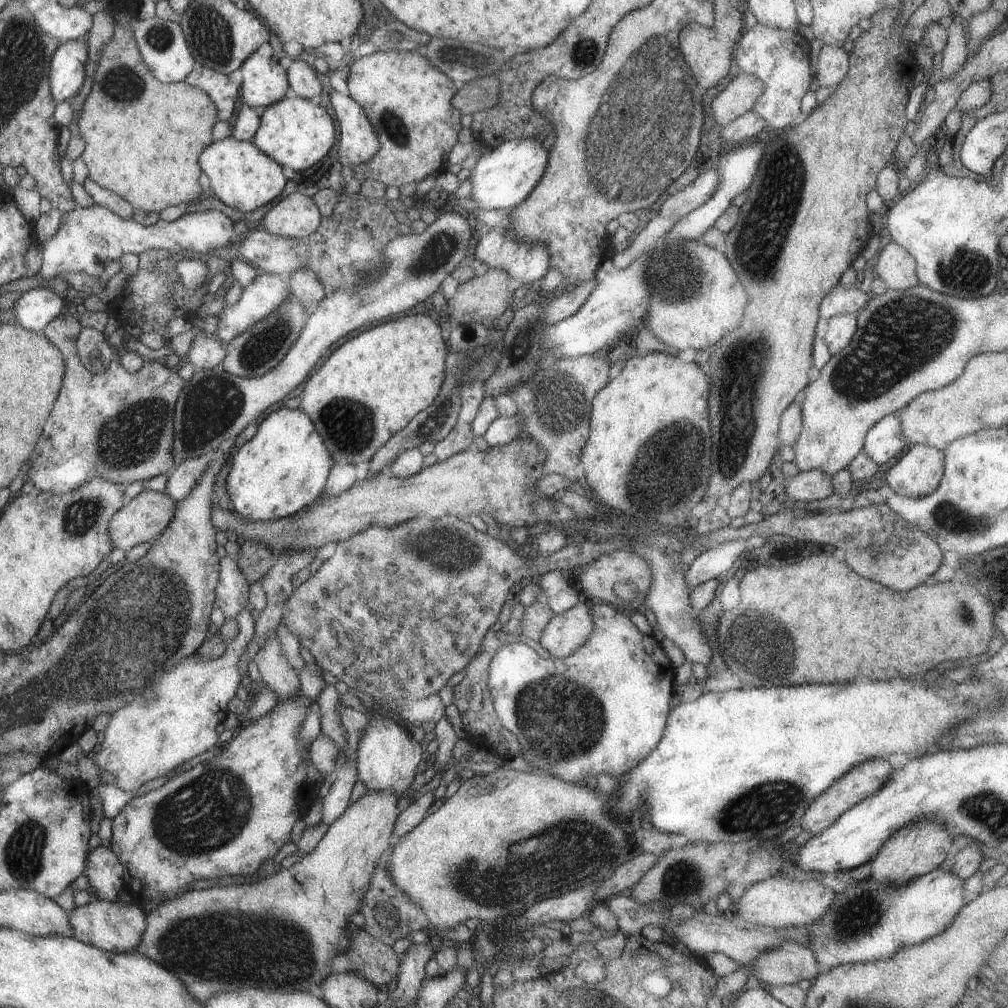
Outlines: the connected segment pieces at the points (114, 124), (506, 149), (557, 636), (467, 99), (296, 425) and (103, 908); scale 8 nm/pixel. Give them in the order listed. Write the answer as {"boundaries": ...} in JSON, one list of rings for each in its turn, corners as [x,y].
{"boundaries":[[[[115,22],[113,35],[105,46],[103,46],[101,54],[99,54],[99,60],[97,62],[97,68],[93,73],[93,85],[89,94],[85,98],[83,108],[80,111],[81,117],[77,120],[77,128],[79,129],[78,136],[83,140],[84,150],[81,154],[81,160],[86,165],[88,171],[88,178],[95,182],[101,189],[109,190],[109,193],[117,194],[120,198],[123,198],[133,210],[138,209],[142,212],[149,212],[158,214],[163,208],[179,205],[180,203],[189,203],[198,201],[203,195],[203,191],[200,188],[198,178],[201,174],[200,167],[197,166],[197,156],[213,141],[211,137],[211,128],[213,124],[218,120],[216,118],[216,110],[213,102],[204,94],[201,90],[184,84],[183,81],[175,83],[162,84],[158,82],[147,69],[147,66],[143,63],[141,56],[139,55],[135,38],[131,30],[127,27],[123,27],[119,22]]],[[[514,139],[495,149],[487,149],[471,170],[469,199],[481,210],[500,210],[515,207],[529,195],[541,179],[547,163],[548,151],[537,139]]],[[[578,602],[567,611],[551,616],[551,619],[543,628],[538,644],[551,657],[564,658],[585,643],[591,630],[589,602],[583,604]]],[[[486,75],[458,85],[450,104],[461,115],[494,108],[499,101],[499,82],[495,75]]],[[[282,406],[263,418],[256,434],[233,456],[231,470],[226,478],[226,490],[234,513],[249,521],[260,522],[291,517],[321,496],[333,464],[311,420],[300,409],[288,410]]],[[[92,899],[87,905],[76,907],[68,913],[71,937],[95,946],[103,951],[115,953],[133,952],[146,930],[146,912],[134,900],[130,902]]]]}

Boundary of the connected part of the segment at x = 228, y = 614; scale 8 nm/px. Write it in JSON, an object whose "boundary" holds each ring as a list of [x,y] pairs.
{"boundary":[[[225,555],[218,563],[218,582],[214,589],[214,604],[226,618],[234,618],[248,602],[249,583],[241,575],[235,559]]]}

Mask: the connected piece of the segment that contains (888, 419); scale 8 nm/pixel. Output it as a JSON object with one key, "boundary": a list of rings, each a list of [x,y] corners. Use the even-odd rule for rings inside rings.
{"boundary":[[[897,413],[881,418],[865,434],[863,452],[877,465],[885,464],[905,448],[907,442],[902,438]]]}

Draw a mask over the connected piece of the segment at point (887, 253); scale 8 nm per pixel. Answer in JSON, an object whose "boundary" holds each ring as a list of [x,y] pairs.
{"boundary":[[[885,239],[873,261],[873,273],[887,289],[907,289],[918,284],[914,259],[894,241]]]}

